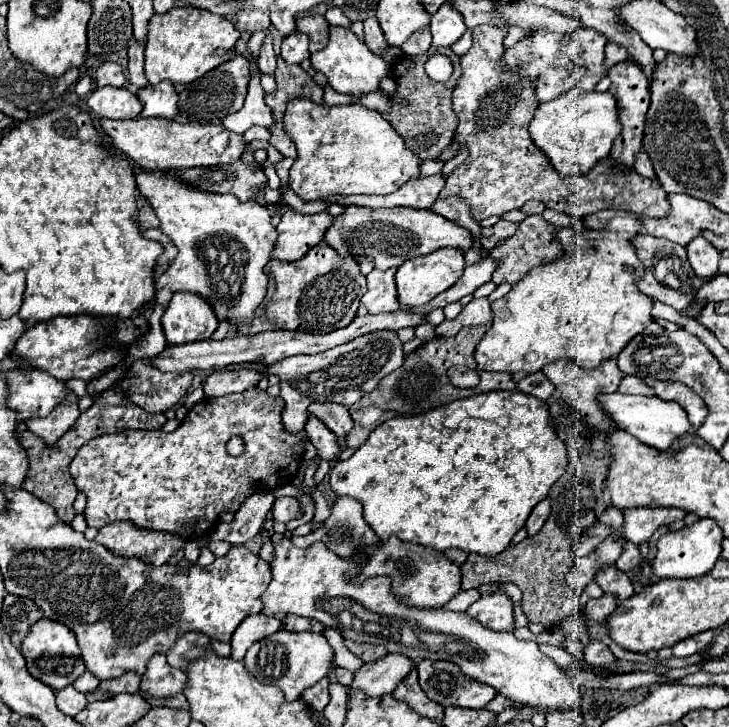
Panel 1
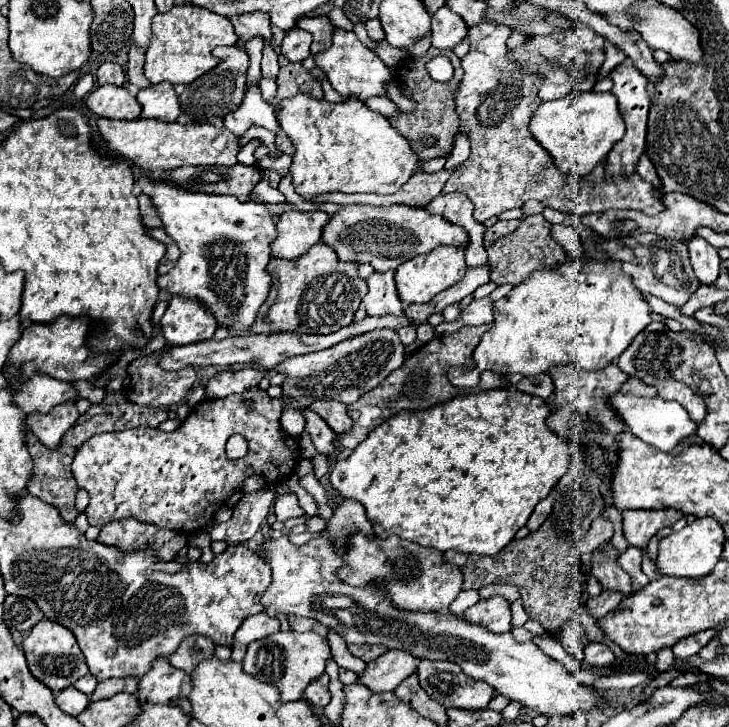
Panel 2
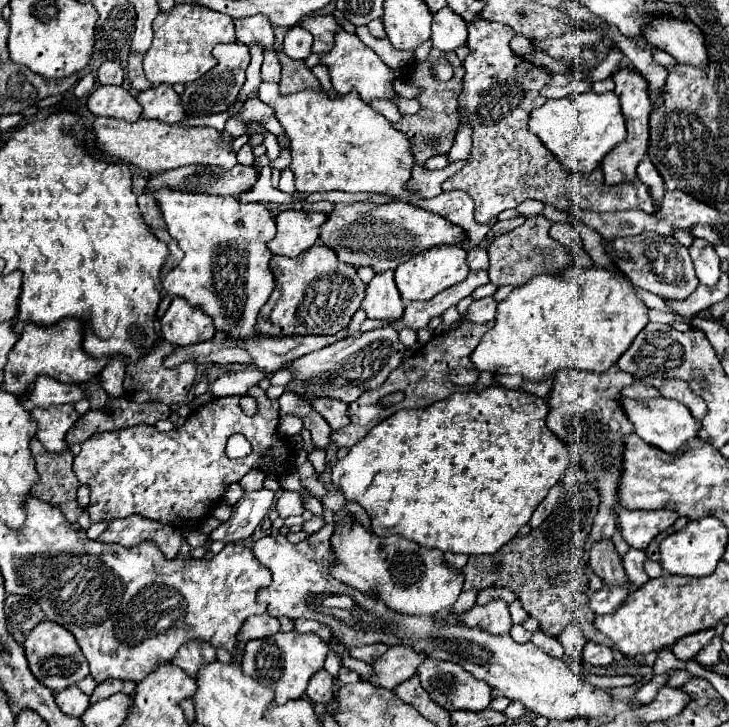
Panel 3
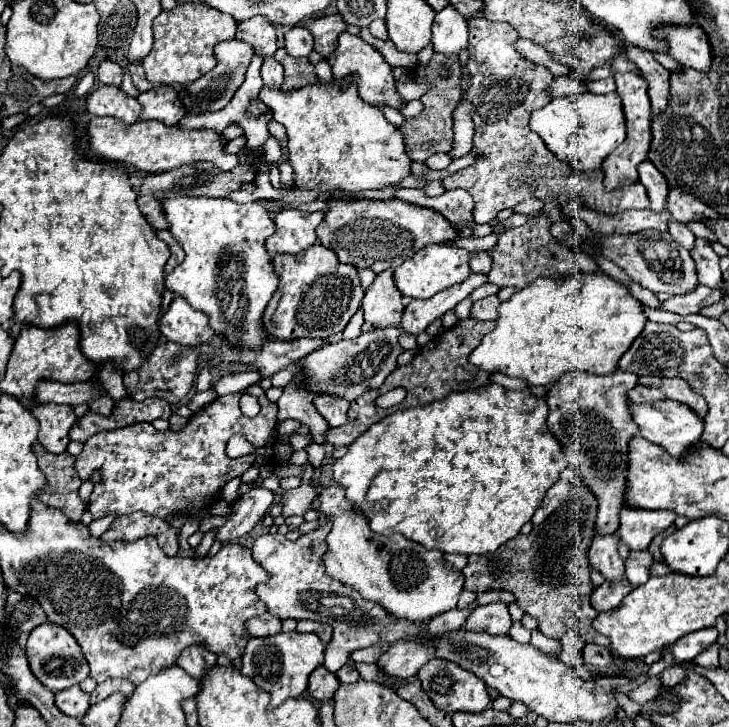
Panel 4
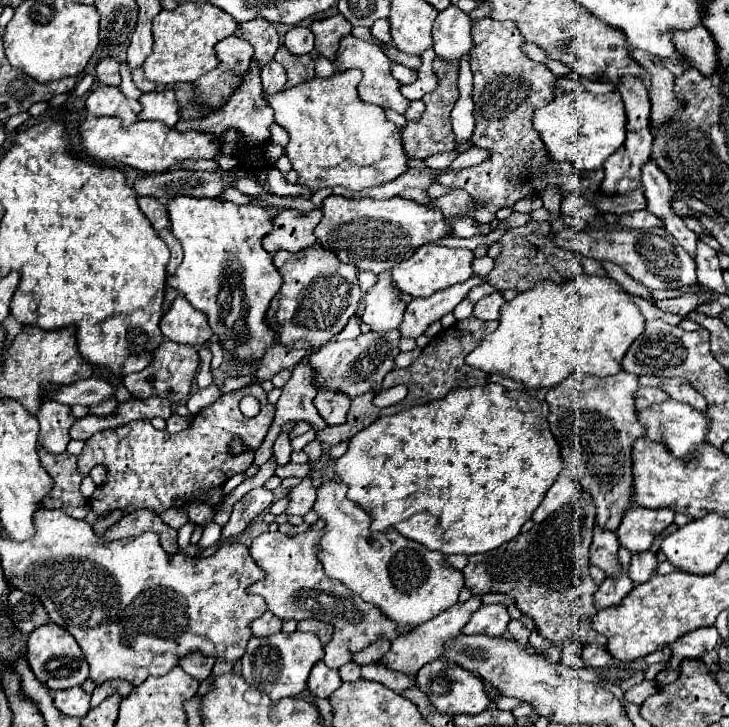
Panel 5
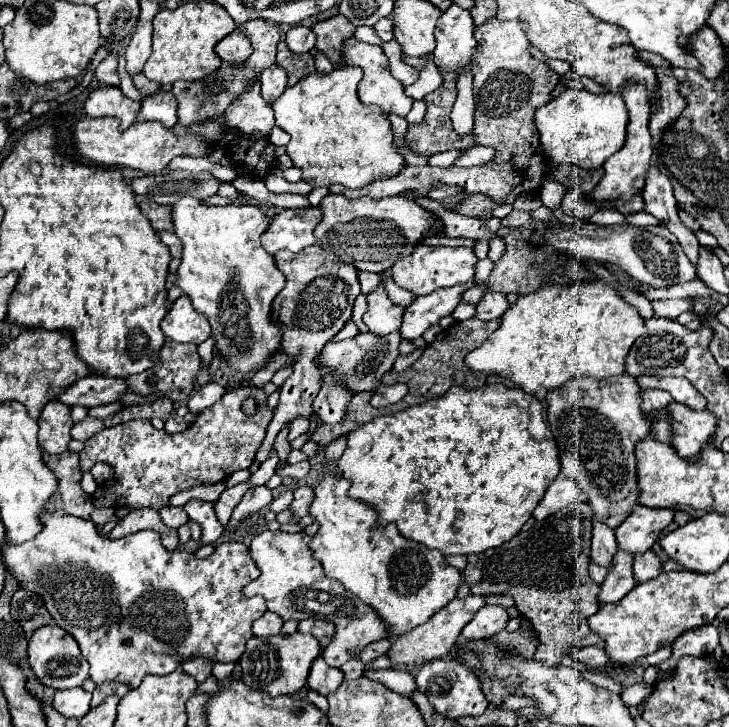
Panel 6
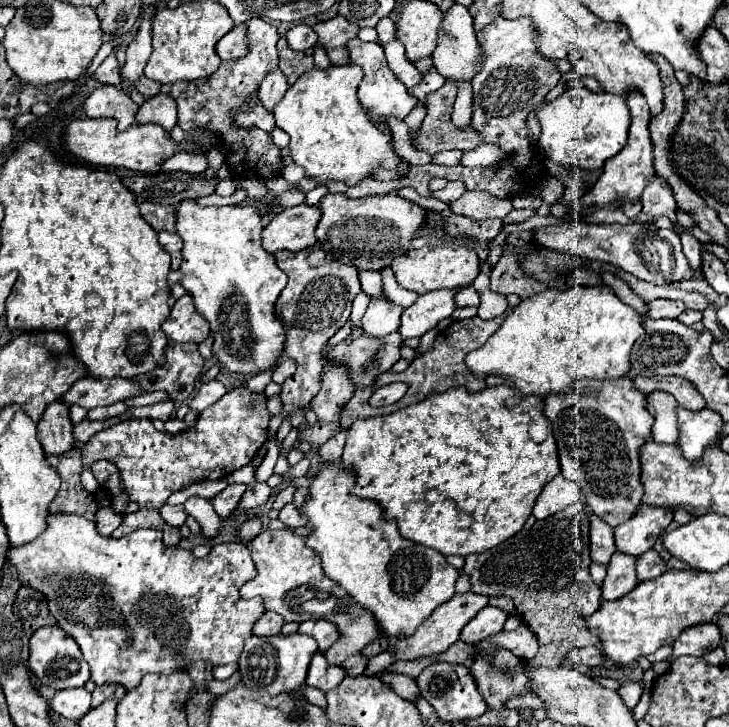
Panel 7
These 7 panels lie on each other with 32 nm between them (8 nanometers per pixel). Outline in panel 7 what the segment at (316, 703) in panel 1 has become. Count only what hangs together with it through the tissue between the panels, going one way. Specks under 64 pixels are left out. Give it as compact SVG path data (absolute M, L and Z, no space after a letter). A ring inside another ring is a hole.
M316 654L312 658L312 664L310 664L310 670L308 670L308 678L306 678L306 684L308 686L314 686L322 692L330 692L334 690L342 678L346 676L344 668L340 666L330 666L324 658L324 654Z

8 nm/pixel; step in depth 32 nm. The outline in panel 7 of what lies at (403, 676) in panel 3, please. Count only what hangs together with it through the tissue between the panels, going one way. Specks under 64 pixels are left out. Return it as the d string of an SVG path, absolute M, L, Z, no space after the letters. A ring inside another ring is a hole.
M468 592L468 594L456 594L452 600L448 600L446 604L442 604L424 624L420 624L416 628L416 632L404 640L398 640L392 646L392 652L396 656L396 660L418 660L424 656L438 656L442 652L446 652L460 636L460 628L464 628L464 624L468 624L478 610L482 610L484 606L488 606L488 598Z

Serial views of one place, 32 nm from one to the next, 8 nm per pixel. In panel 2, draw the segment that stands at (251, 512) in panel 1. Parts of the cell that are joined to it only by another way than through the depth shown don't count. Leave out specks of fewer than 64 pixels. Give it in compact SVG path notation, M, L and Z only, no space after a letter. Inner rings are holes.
M272 490L244 494L234 508L234 516L226 524L216 524L210 530L210 538L224 540L230 544L242 544L250 540L266 520L272 502L274 502Z

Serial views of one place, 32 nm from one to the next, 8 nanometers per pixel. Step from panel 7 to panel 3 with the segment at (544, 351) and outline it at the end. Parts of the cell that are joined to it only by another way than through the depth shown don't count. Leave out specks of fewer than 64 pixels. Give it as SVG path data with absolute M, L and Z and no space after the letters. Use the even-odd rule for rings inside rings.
M574 264L560 274L538 274L524 286L514 288L508 300L498 302L494 326L482 336L478 348L472 352L472 362L478 370L494 374L520 374L526 380L544 380L554 376L564 366L582 368L588 372L606 372L622 352L628 350L638 332L648 324L648 308L636 296L632 282L626 276L612 274L602 266L582 268Z

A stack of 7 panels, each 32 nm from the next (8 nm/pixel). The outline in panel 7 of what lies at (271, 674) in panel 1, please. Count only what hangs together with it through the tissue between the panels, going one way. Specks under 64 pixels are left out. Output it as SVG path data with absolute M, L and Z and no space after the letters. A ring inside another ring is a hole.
M296 632L290 636L278 634L278 636L268 636L268 638L252 636L246 642L244 652L238 660L242 684L246 684L252 690L266 690L270 696L278 696L282 692L294 692L304 686L310 660L316 652L318 652L318 644L308 634Z

